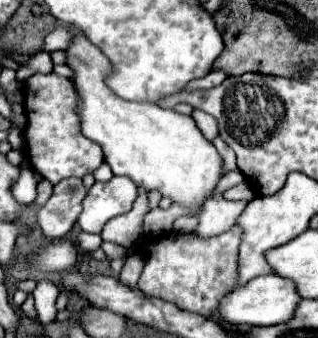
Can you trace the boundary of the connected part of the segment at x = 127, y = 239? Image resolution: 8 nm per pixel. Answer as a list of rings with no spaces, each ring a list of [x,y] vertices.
[[[138,186],[138,198],[130,212],[112,218],[100,232],[102,242],[114,242],[124,248],[140,242],[142,238],[142,218],[148,212],[148,194]]]

